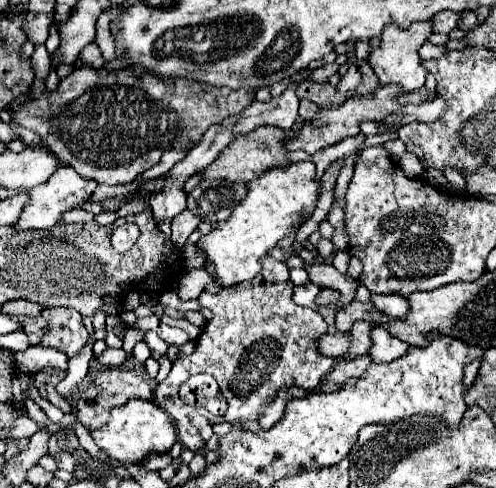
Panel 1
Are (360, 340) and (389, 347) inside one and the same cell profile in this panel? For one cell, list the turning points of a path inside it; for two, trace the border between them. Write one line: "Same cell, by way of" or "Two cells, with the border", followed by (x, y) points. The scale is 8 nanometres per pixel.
Two cells, with the border (367, 356), (368, 348), (371, 347), (370, 334), (371, 329), (374, 327), (374, 324)

